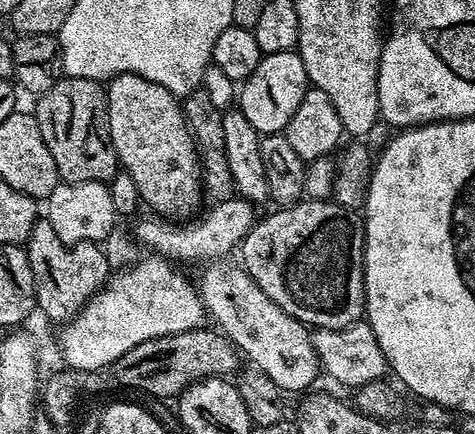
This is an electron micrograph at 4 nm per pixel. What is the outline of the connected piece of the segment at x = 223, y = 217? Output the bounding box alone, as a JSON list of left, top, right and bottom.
[134,197,258,263]

